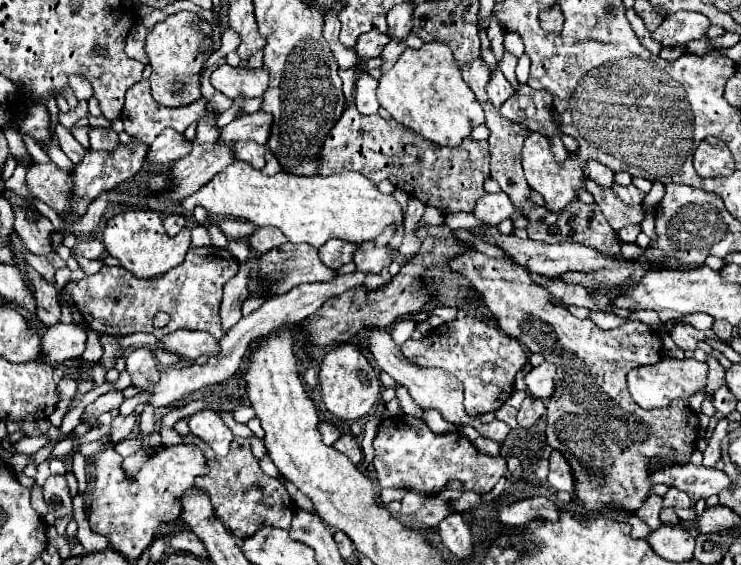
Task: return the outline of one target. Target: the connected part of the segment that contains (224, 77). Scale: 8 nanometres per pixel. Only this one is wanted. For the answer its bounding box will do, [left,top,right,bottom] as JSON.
[210,65,268,99]

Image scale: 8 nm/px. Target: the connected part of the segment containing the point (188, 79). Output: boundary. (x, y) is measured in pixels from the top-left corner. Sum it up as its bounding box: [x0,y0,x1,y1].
[146,13,212,107]

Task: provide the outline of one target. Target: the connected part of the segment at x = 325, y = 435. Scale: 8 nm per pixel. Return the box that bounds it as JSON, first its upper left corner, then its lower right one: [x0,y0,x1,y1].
[318,421,340,446]

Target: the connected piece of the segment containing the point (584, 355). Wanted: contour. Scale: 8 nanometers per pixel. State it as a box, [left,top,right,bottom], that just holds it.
[450,249,700,513]

